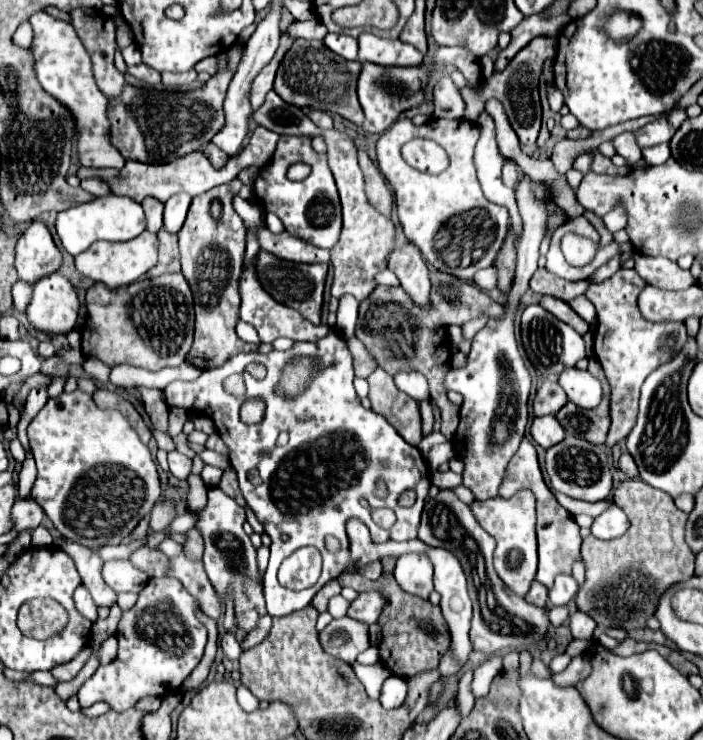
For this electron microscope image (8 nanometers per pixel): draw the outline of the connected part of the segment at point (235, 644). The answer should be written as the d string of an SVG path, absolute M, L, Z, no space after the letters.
M225 632L225 636L221 638L221 649L229 660L237 660L241 656L241 652L243 652L240 643L231 632Z

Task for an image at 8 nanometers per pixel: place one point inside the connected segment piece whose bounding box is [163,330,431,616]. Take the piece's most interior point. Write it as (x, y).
(317, 454)

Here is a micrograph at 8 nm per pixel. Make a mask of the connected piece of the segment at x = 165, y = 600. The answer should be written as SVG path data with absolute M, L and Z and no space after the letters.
M151 578L141 590L137 604L123 614L117 626L119 654L107 666L99 666L97 672L79 688L81 708L89 708L95 702L107 702L113 710L127 710L135 706L143 696L165 696L177 690L191 670L199 664L205 644L207 628L197 618L199 600L191 596L175 578Z

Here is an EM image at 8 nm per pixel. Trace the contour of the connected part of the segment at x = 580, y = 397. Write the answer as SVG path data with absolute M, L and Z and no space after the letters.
M567 368L559 376L559 382L561 382L563 390L567 392L569 400L575 402L577 406L581 406L581 408L597 408L599 406L603 388L601 388L601 382L587 370Z

